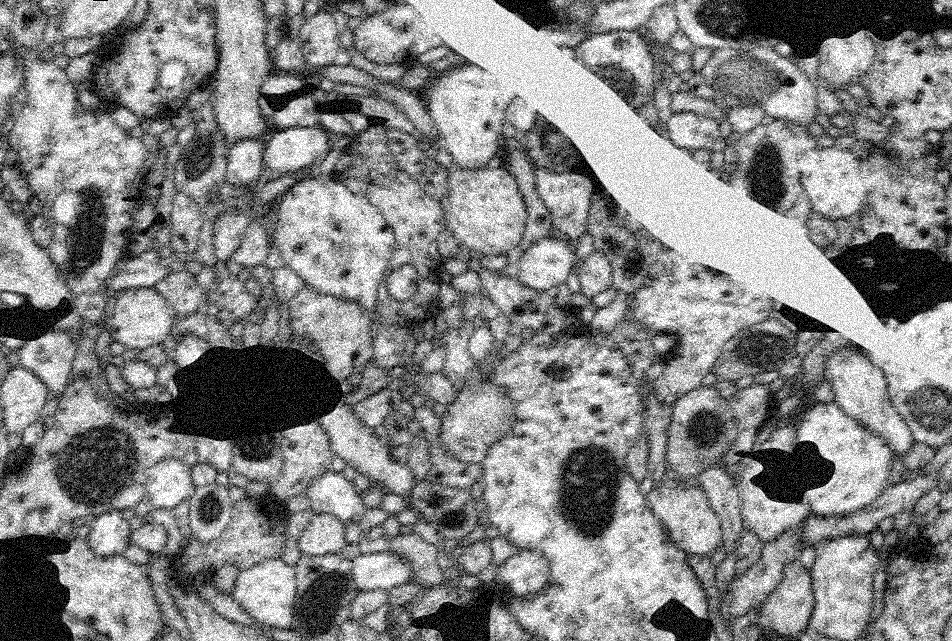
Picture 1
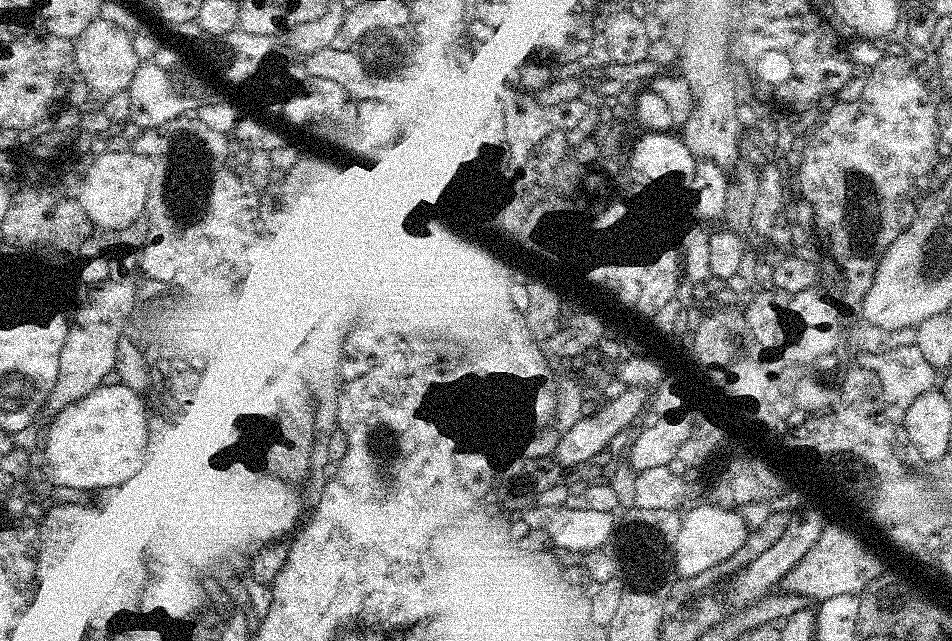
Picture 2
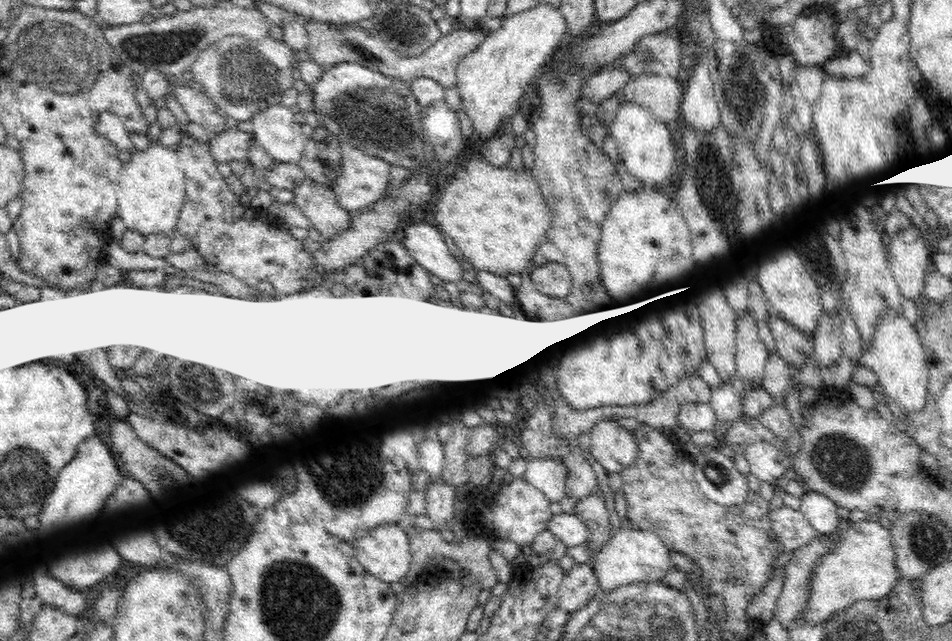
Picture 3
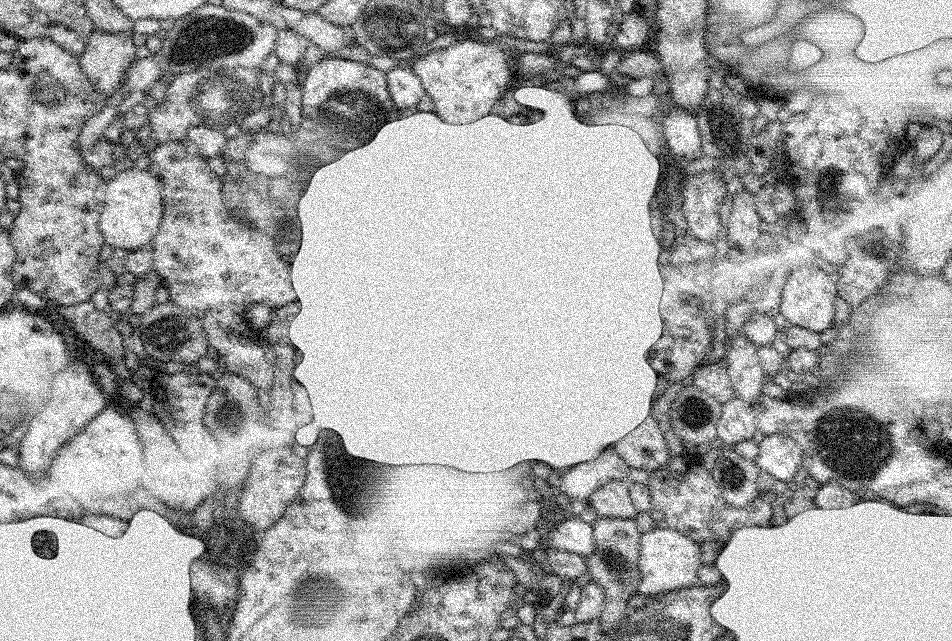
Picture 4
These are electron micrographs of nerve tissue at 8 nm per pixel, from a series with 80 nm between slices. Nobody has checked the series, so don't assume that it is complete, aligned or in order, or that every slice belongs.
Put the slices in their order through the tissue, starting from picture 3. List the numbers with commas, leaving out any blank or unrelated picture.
3, 4, 1, 2

